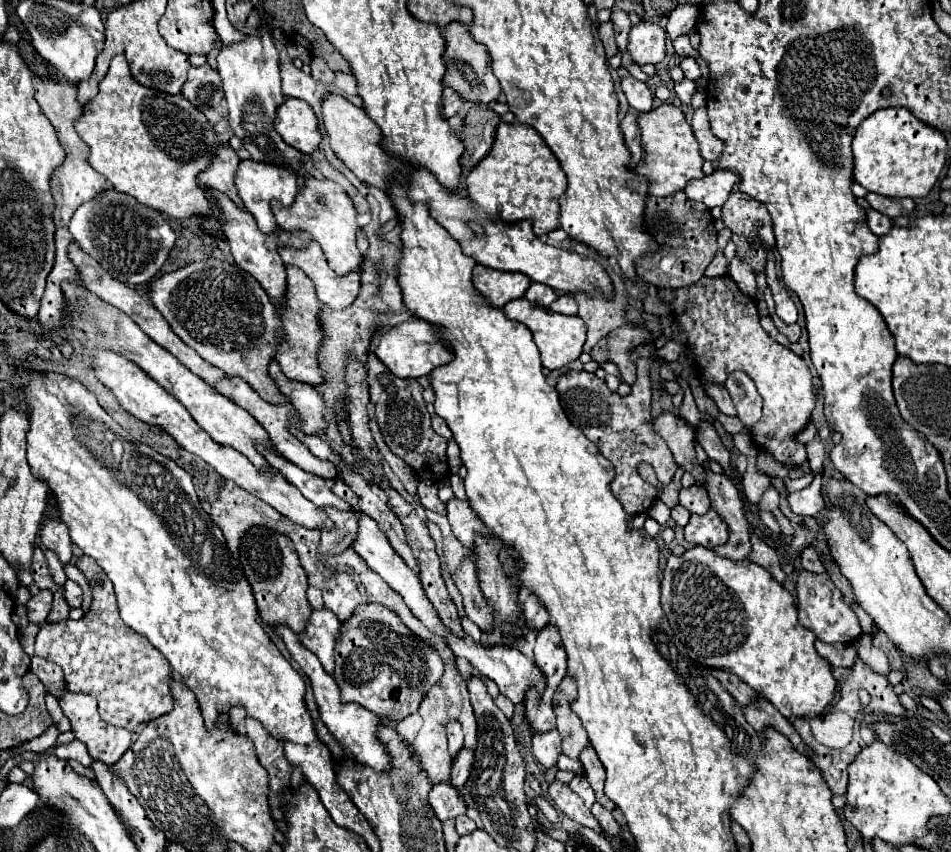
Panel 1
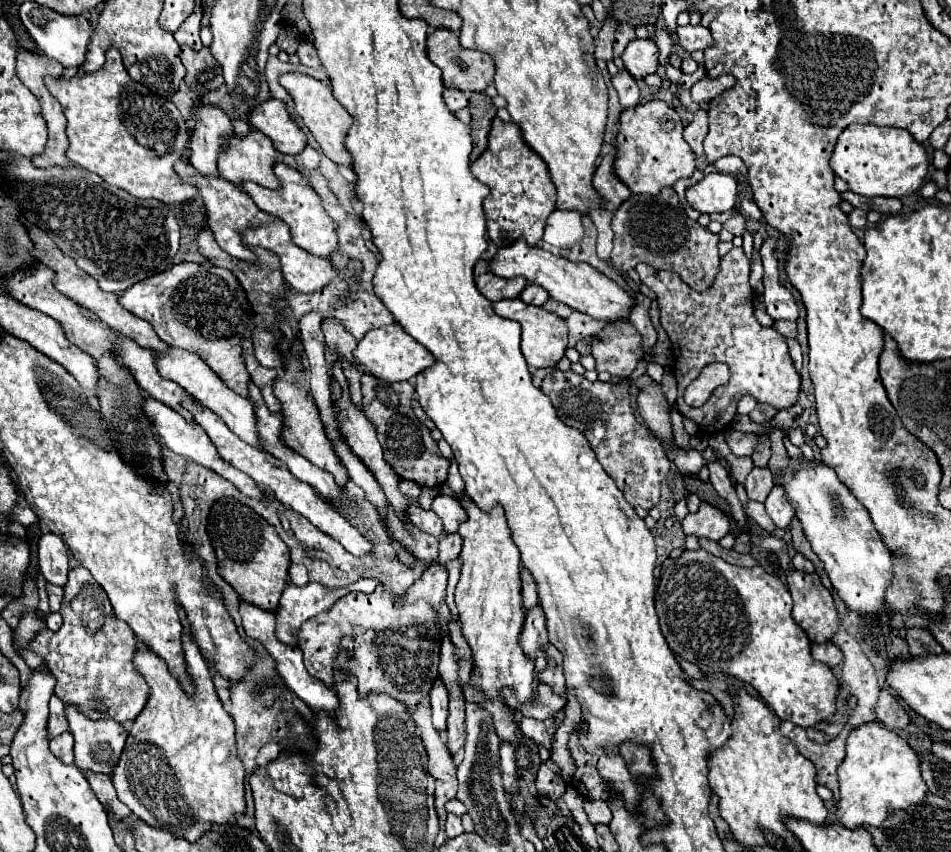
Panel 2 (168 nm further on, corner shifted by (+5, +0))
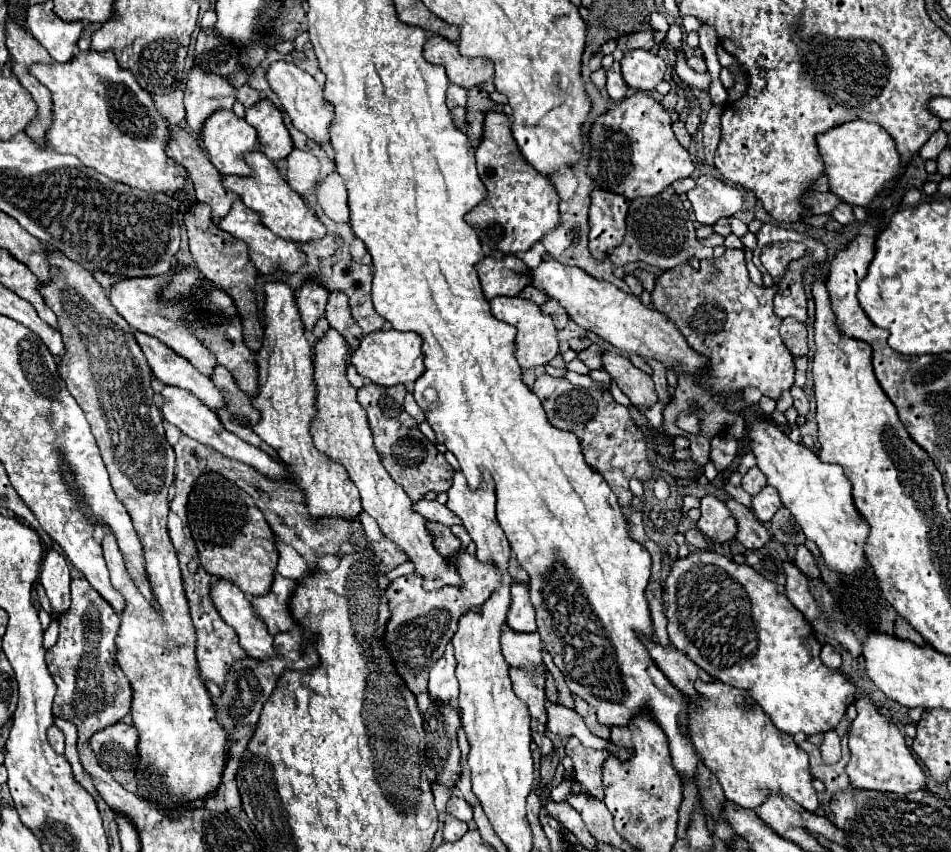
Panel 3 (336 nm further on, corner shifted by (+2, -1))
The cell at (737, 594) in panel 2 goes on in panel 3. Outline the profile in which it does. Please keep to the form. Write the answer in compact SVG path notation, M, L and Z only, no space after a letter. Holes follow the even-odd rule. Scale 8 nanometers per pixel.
M697 550L687 558L675 560L665 580L663 610L669 620L667 632L671 644L713 678L747 690L773 718L773 724L781 732L803 732L809 736L833 730L843 718L847 706L855 700L855 686L841 672L831 672L819 660L821 644L817 642L811 624L789 602L785 590L747 564L735 564L723 554L709 550Z

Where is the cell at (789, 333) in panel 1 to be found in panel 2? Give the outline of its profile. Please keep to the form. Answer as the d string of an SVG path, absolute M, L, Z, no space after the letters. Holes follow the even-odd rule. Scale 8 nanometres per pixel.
M774 321L774 329L784 337L796 339L796 323L794 321Z

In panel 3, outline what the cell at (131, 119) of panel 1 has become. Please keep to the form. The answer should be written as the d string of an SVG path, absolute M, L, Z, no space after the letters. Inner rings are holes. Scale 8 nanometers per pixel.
M111 50L107 52L79 52L71 62L67 64L35 64L31 66L31 74L45 84L53 94L53 126L47 132L47 140L51 148L59 154L73 154L77 156L85 166L95 168L97 172L105 174L107 178L115 182L123 182L131 188L143 190L143 192L169 192L175 194L183 190L187 182L187 170L183 166L177 166L167 154L165 146L171 140L169 122L167 118L155 108L153 98L149 92L145 92L131 70L123 70L115 54Z

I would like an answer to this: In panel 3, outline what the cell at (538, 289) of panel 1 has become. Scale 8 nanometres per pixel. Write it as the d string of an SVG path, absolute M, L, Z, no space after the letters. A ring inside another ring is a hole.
M527 286L527 288L523 288L523 292L519 294L521 298L525 298L525 300L531 300L531 302L535 302L537 306L543 306L547 300L549 300L549 296L543 292L543 290L539 290L539 288L535 288L535 286Z

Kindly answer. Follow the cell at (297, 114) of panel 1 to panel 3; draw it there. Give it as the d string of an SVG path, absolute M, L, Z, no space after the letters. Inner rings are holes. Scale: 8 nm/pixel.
M259 100L255 106L247 108L245 120L257 130L263 146L261 152L269 160L285 160L291 154L293 140L289 138L289 130L283 124L281 110L271 100Z

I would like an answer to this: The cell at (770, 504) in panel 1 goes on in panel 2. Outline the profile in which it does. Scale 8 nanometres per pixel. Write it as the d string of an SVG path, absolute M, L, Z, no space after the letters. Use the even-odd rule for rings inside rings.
M754 467L750 471L750 475L746 477L746 481L744 481L744 487L746 487L748 499L764 503L768 493L770 493L770 489L774 487L772 471L768 467Z

